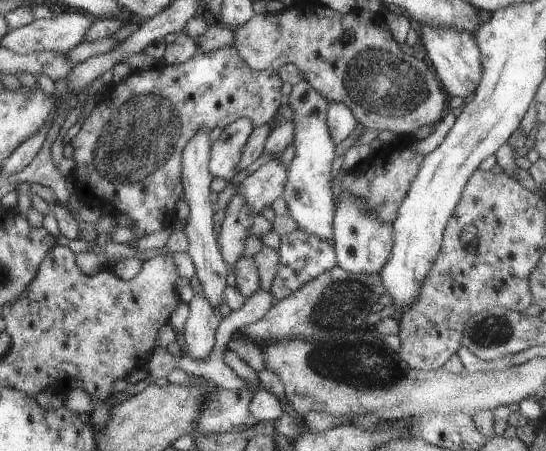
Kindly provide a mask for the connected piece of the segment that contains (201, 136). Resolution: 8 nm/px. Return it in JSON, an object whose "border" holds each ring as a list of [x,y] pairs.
{"border":[[[199,130],[183,148],[182,157],[182,178],[183,195],[188,205],[188,217],[182,229],[188,239],[187,253],[192,259],[194,265],[194,274],[201,283],[202,293],[207,301],[216,308],[221,301],[221,295],[224,287],[227,285],[228,265],[224,261],[216,235],[213,234],[213,214],[215,208],[209,200],[209,182],[212,175],[209,170],[210,148],[208,133],[205,130]]]}

